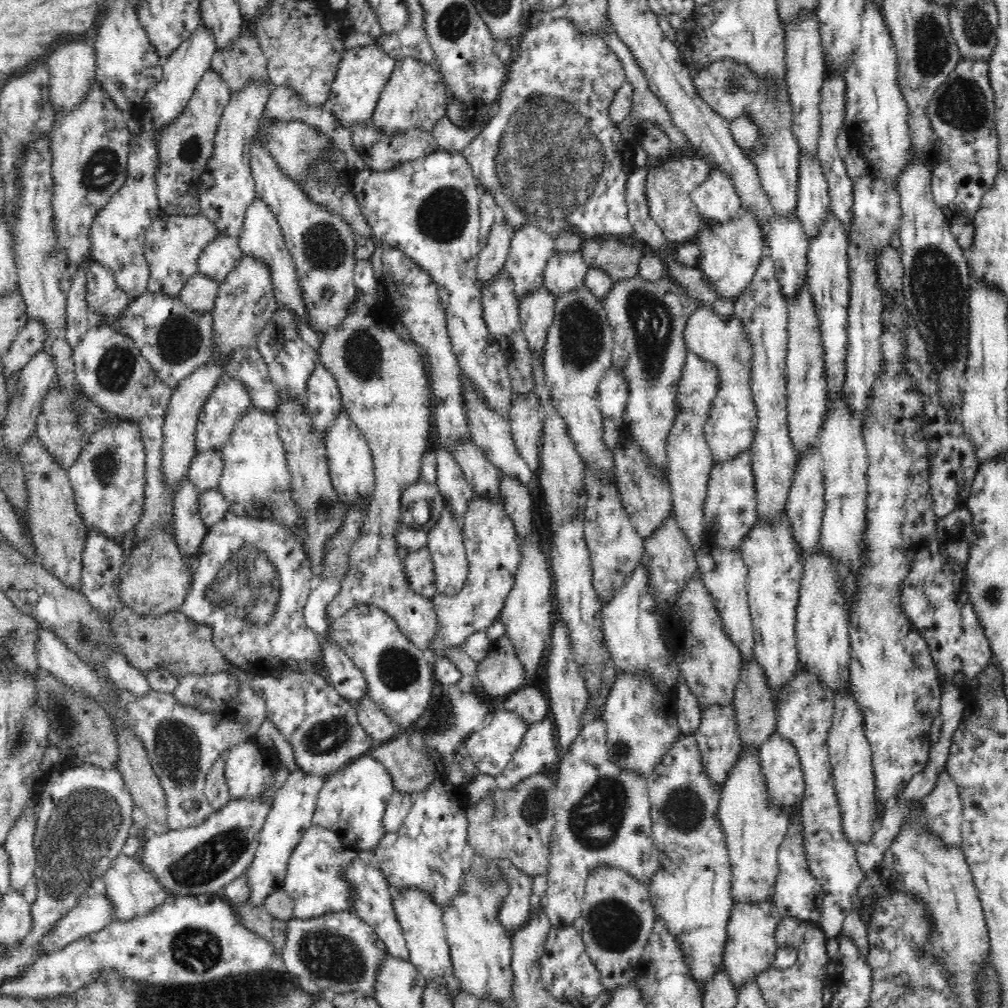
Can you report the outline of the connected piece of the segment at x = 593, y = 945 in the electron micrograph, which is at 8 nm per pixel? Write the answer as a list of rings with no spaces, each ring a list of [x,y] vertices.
[[[602,865],[590,871],[585,886],[581,917],[583,918],[583,924],[580,932],[582,933],[586,950],[590,955],[591,961],[601,973],[601,983],[606,991],[613,991],[616,988],[625,986],[627,982],[634,981],[634,978],[642,974],[641,956],[657,917],[651,901],[648,883],[639,881],[628,874],[626,870],[608,865]]]

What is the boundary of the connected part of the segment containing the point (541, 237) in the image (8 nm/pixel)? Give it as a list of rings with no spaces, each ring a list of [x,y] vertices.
[[[522,225],[513,234],[508,256],[505,262],[506,273],[514,281],[514,293],[520,300],[534,289],[541,287],[544,282],[544,269],[550,255],[555,250],[555,240],[542,228],[534,225]]]

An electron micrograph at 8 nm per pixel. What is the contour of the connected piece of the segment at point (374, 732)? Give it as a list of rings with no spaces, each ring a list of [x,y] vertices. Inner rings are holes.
[[[366,694],[362,700],[355,702],[357,717],[366,733],[372,737],[374,744],[389,741],[394,735],[402,731],[398,723],[394,723],[381,709],[377,702]]]

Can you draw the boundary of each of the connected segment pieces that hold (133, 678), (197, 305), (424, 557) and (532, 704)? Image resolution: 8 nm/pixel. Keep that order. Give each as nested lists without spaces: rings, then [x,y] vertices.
[[[112,650],[106,658],[106,674],[118,688],[126,688],[135,696],[152,692],[148,679],[137,668],[131,666],[123,654]]]
[[[200,272],[185,282],[179,297],[188,309],[196,312],[211,311],[218,294],[219,282]]]
[[[429,549],[409,551],[404,558],[404,573],[416,595],[431,599],[437,593],[433,561]]]
[[[529,684],[507,696],[505,708],[518,713],[528,726],[550,716],[548,699],[544,692]]]

